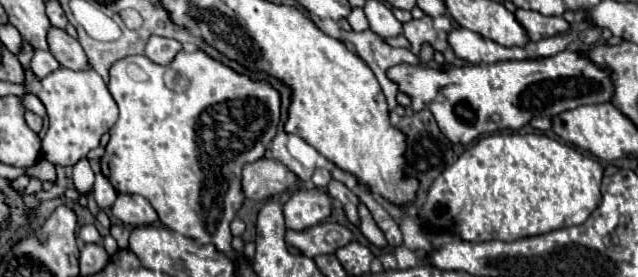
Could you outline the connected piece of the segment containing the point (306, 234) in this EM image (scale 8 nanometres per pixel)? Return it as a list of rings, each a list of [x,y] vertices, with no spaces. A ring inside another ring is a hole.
[[[321,222],[321,224],[315,224],[311,228],[305,228],[305,230],[299,230],[299,232],[287,230],[285,240],[287,240],[289,246],[299,248],[305,256],[313,258],[313,256],[319,256],[319,254],[337,252],[341,246],[345,246],[353,240],[353,232],[345,226],[341,226],[341,224],[335,224],[335,222]],[[329,232],[337,232],[339,240],[329,244],[327,242]]]

